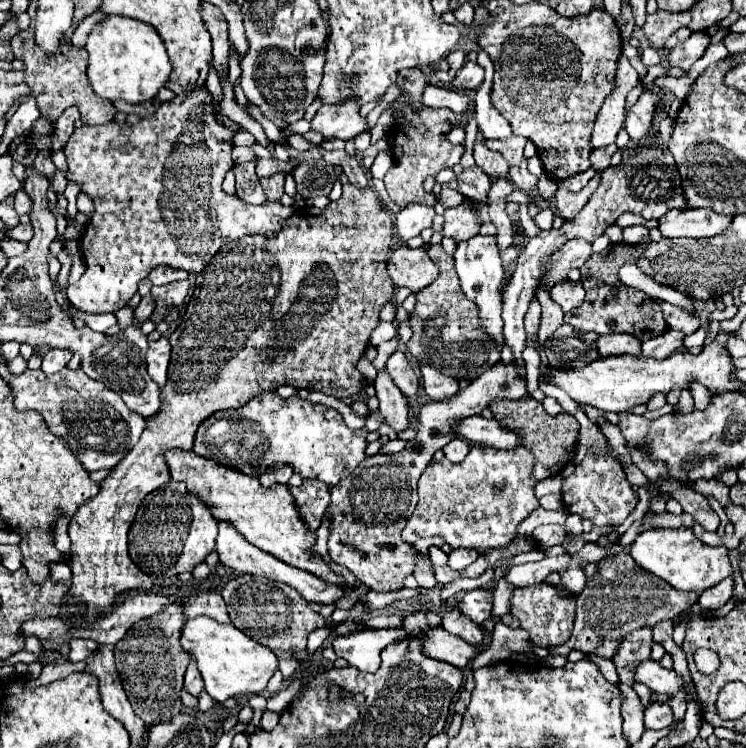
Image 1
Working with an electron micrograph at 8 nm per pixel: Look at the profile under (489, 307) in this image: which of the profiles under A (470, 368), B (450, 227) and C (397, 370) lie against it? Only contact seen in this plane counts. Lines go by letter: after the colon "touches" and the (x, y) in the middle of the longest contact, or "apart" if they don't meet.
A: touches (474, 302)
B: touches (468, 237)
C: apart

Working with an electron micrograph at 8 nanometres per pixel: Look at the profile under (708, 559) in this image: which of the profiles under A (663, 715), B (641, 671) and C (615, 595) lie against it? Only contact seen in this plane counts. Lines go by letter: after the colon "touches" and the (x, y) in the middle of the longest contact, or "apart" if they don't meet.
A: apart
B: apart
C: touches (659, 576)

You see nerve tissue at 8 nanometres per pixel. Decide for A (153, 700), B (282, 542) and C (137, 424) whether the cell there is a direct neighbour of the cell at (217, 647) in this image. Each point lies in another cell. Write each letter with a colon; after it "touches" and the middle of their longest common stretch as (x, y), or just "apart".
A: touches (180, 643)
B: apart
C: apart

